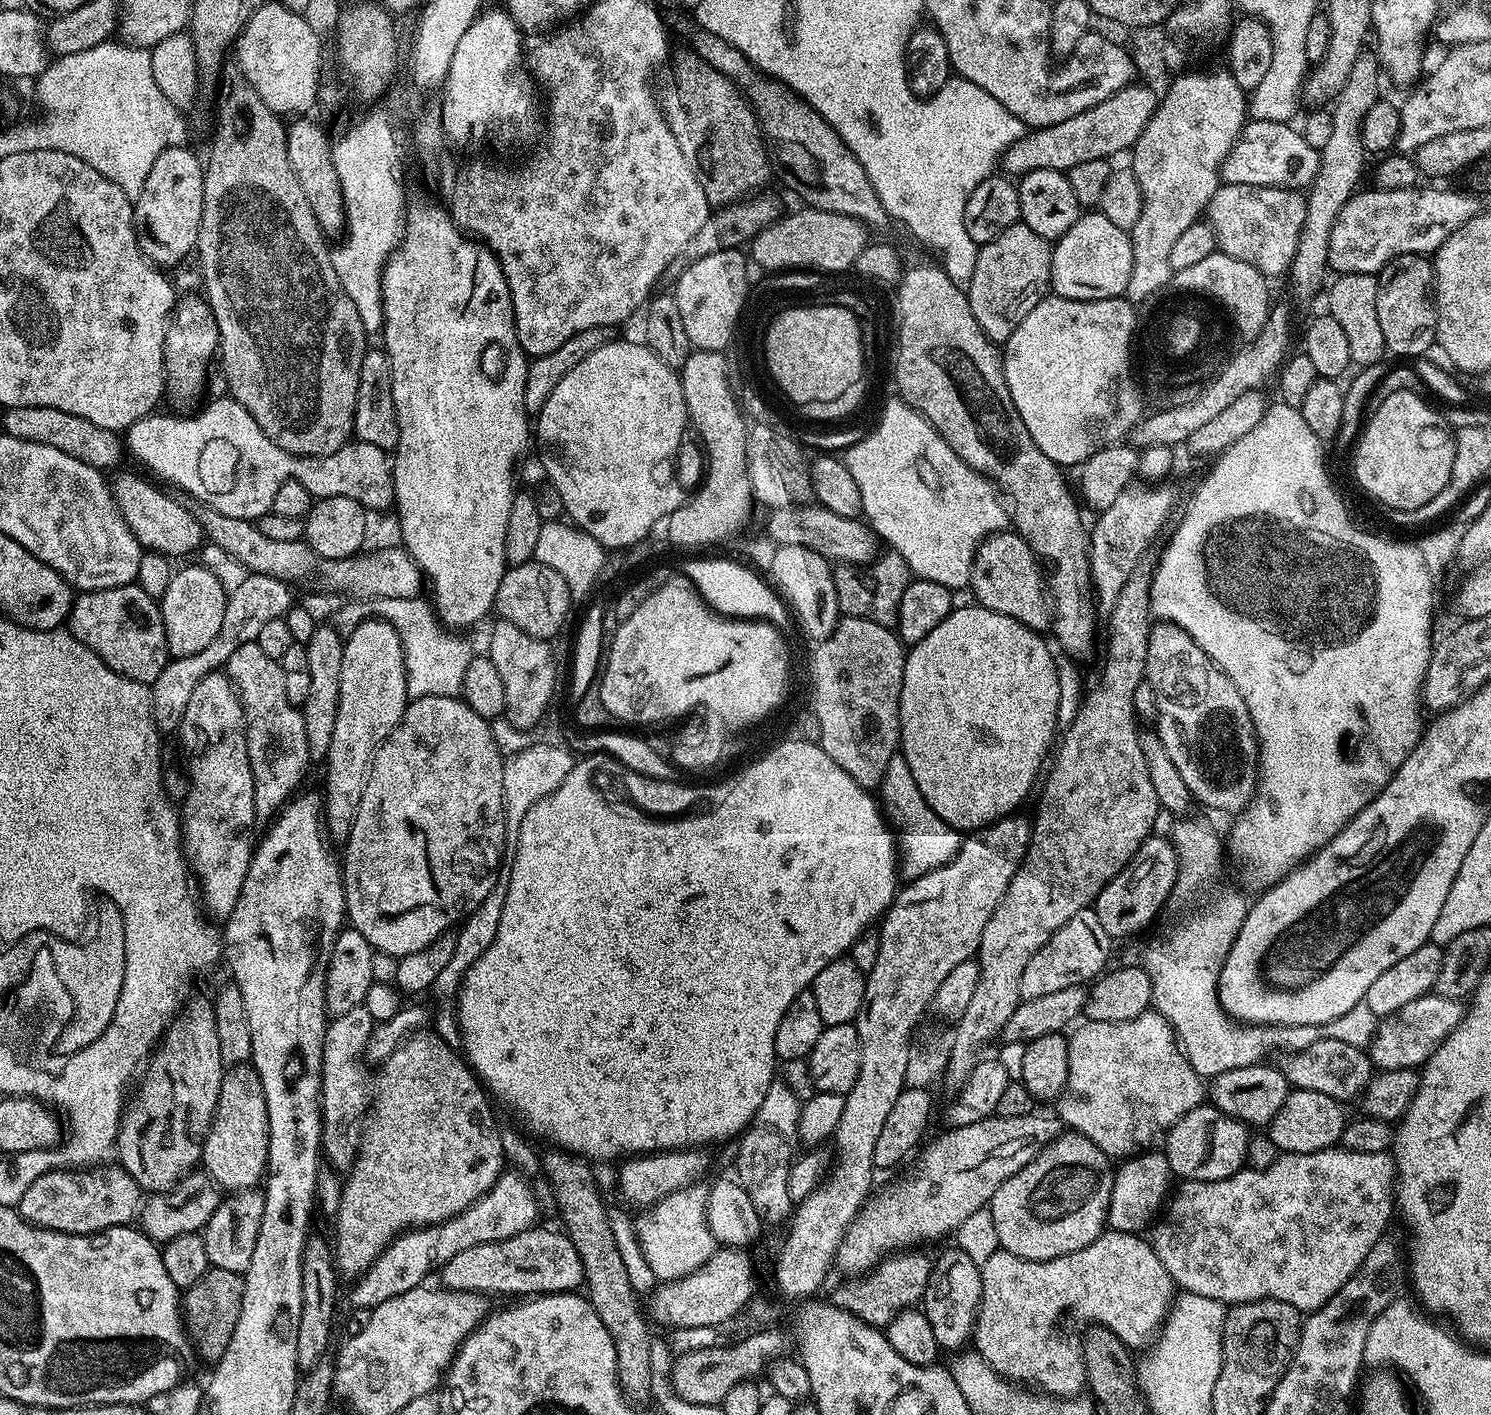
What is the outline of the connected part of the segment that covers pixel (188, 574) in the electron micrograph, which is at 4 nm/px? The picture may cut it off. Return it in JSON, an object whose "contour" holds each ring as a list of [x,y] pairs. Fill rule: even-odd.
{"contour":[[[188,564],[185,568],[177,567],[170,578],[170,586],[166,586],[166,594],[162,594],[159,600],[162,622],[166,626],[166,646],[169,657],[189,656],[198,654],[198,650],[204,649],[218,634],[222,626],[222,617],[226,611],[228,592],[224,584],[208,568],[200,564]]]}

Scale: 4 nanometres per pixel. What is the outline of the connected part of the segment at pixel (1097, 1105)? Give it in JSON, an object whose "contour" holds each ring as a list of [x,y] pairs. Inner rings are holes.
{"contour":[[[1155,1010],[1126,1023],[1085,1021],[1068,1036],[1068,1084],[1058,1101],[1058,1119],[1065,1129],[1079,1132],[1109,1158],[1129,1158],[1151,1152],[1178,1121],[1206,1100],[1206,1084],[1184,1056],[1176,1034]]]}

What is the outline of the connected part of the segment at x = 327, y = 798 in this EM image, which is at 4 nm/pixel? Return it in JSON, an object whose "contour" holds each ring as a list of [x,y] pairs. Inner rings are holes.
{"contour":[[[379,618],[363,620],[358,627],[347,633],[342,654],[342,674],[338,690],[338,718],[334,718],[334,739],[330,742],[330,750],[326,757],[328,773],[324,776],[324,823],[326,832],[333,841],[347,841],[350,830],[354,826],[354,818],[358,810],[358,802],[362,802],[362,794],[366,790],[368,770],[372,766],[372,758],[380,743],[398,726],[402,714],[410,703],[406,686],[406,662],[402,650],[402,638],[398,638],[398,630],[390,622]]]}

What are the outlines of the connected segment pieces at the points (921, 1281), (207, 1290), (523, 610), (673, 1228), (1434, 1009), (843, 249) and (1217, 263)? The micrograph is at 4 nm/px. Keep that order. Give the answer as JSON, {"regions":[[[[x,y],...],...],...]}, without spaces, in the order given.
{"regions":[[[[924,1250],[897,1251],[893,1255],[885,1256],[871,1272],[845,1279],[845,1284],[830,1296],[831,1303],[839,1308],[845,1308],[848,1312],[853,1312],[873,1328],[887,1329],[889,1322],[898,1313],[917,1307],[923,1301],[933,1265],[933,1257],[928,1257]]],[[[209,1267],[206,1274],[202,1274],[202,1278],[198,1278],[198,1282],[194,1282],[194,1286],[190,1286],[186,1289],[182,1296],[182,1319],[184,1321],[184,1327],[186,1329],[186,1335],[190,1341],[191,1347],[204,1360],[209,1362],[215,1362],[222,1358],[222,1354],[226,1354],[226,1350],[230,1346],[230,1338],[234,1338],[234,1326],[238,1326],[238,1314],[242,1314],[242,1294],[244,1293],[244,1278],[241,1273],[231,1272],[230,1270],[222,1270],[221,1268]]],[[[533,558],[525,564],[513,564],[505,571],[502,582],[498,582],[494,612],[499,619],[518,626],[518,630],[526,630],[526,634],[539,640],[551,641],[552,636],[559,634],[568,616],[568,607],[573,604],[562,574],[550,566],[542,566]]],[[[698,1183],[662,1198],[635,1217],[636,1237],[657,1281],[667,1282],[689,1276],[714,1255],[718,1241],[706,1222],[707,1213],[708,1188]]],[[[1429,994],[1416,998],[1407,1006],[1402,1006],[1394,1014],[1383,1017],[1379,1021],[1375,1034],[1366,1051],[1373,1065],[1380,1072],[1392,1070],[1419,1069],[1446,1042],[1446,1038],[1460,1025],[1466,1011],[1465,1005],[1459,1000],[1442,998]]],[[[807,206],[801,207],[801,209],[801,212],[792,212],[789,216],[787,214],[781,215],[769,228],[763,228],[752,239],[750,242],[750,249],[752,248],[752,256],[750,252],[751,263],[753,265],[756,263],[760,268],[769,268],[767,271],[772,274],[783,273],[785,270],[813,270],[818,264],[824,273],[840,274],[847,268],[851,269],[856,263],[858,254],[862,254],[862,250],[870,242],[870,236],[868,236],[870,232],[865,224],[846,214],[823,212]]],[[[1217,250],[1214,254],[1210,254],[1210,258],[1175,273],[1174,284],[1184,292],[1194,292],[1190,294],[1205,292],[1206,295],[1213,296],[1225,308],[1223,311],[1235,324],[1235,331],[1241,337],[1244,335],[1245,341],[1253,340],[1262,330],[1262,326],[1266,326],[1270,311],[1269,281],[1258,269],[1250,266],[1250,262],[1230,258],[1230,254]]]]}

